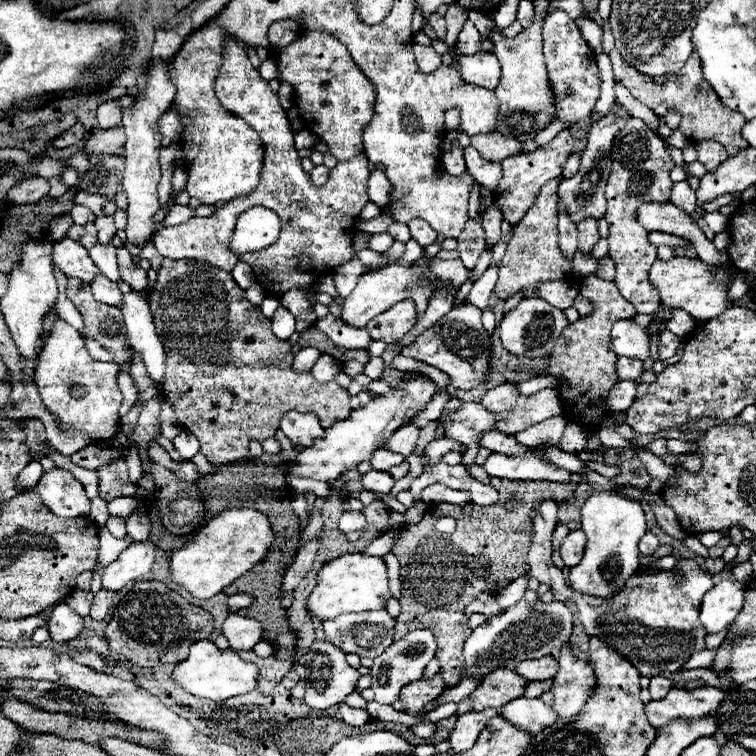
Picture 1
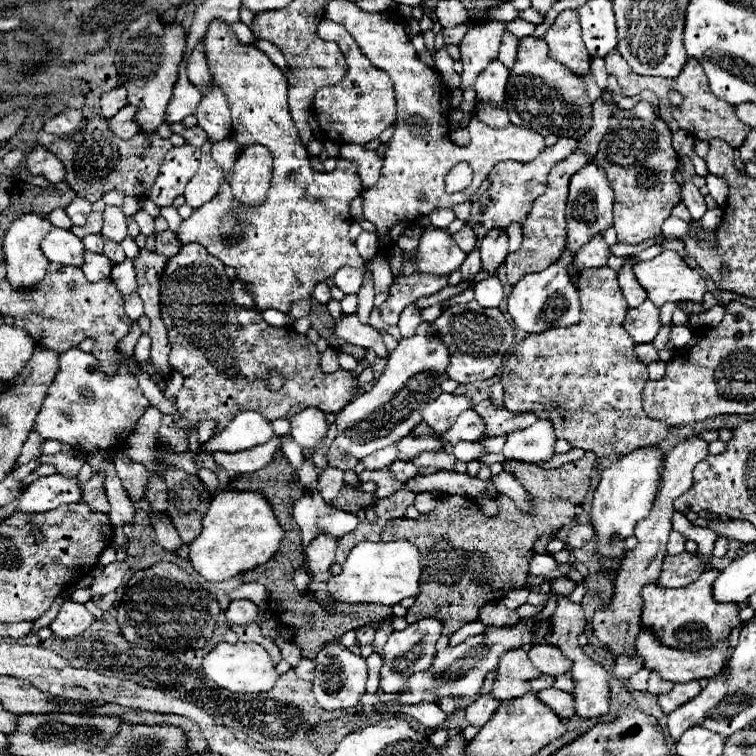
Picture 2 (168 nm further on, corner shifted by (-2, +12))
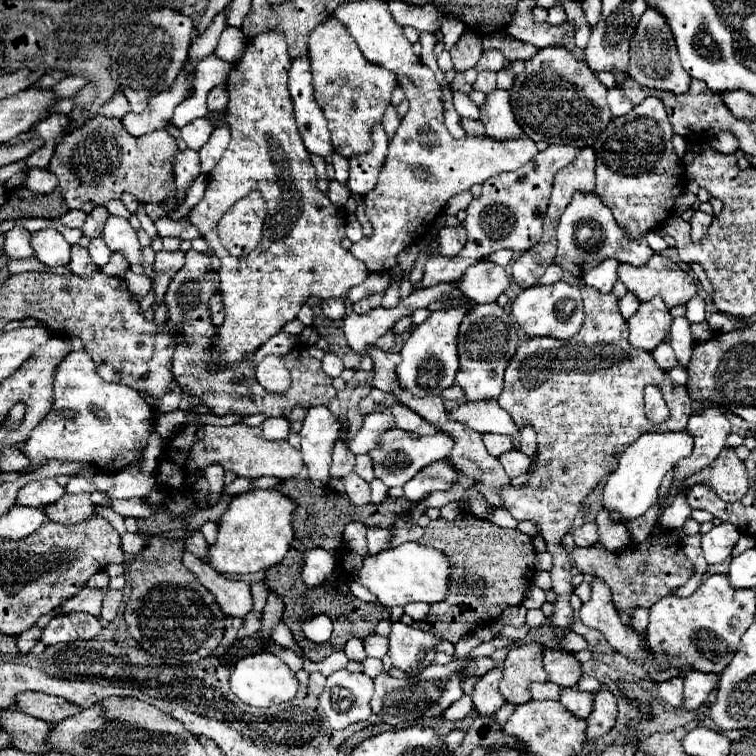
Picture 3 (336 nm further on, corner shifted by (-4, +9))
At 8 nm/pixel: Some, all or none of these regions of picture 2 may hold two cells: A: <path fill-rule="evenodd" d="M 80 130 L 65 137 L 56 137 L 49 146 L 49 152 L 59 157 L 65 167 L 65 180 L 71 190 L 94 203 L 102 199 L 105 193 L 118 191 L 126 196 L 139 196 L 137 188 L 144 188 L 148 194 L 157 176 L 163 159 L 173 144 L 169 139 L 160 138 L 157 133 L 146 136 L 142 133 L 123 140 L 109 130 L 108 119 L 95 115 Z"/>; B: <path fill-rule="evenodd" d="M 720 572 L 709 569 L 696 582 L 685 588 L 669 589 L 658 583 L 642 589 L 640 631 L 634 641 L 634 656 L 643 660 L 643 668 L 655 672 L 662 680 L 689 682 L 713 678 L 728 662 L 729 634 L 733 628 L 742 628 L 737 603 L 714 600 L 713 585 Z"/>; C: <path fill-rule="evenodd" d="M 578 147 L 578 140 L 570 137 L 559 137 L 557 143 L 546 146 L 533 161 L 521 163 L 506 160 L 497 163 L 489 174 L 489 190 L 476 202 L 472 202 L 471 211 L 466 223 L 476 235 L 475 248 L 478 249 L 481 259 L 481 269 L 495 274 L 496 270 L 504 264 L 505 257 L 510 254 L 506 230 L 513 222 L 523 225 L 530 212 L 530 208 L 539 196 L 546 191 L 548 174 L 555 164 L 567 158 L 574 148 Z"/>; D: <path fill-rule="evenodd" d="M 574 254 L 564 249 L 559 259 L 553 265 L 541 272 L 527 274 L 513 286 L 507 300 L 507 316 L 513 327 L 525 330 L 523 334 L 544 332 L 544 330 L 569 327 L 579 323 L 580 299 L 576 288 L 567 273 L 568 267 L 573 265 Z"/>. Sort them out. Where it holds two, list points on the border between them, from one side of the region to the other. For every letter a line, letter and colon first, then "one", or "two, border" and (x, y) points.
A: one
B: two, border (643, 626), (665, 646), (682, 650), (698, 651), (713, 646), (721, 639), (727, 639)
C: two, border (505, 231), (502, 228), (491, 229), (479, 241), (477, 247)
D: one

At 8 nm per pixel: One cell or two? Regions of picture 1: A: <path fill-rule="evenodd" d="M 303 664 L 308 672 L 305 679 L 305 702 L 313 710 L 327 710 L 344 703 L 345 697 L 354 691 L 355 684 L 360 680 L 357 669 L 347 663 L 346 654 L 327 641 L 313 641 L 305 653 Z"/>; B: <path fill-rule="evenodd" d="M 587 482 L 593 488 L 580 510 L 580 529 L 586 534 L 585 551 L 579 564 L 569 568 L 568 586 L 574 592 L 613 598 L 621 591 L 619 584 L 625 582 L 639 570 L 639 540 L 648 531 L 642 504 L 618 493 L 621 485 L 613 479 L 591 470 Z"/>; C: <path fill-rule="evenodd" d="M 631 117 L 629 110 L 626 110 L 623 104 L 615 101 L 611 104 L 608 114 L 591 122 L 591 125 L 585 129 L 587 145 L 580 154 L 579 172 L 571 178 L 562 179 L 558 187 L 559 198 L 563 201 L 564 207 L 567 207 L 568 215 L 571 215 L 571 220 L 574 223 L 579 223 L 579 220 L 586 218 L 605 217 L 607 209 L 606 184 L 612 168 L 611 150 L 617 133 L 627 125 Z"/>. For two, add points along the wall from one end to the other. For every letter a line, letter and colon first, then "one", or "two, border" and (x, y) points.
A: one
B: one
C: one

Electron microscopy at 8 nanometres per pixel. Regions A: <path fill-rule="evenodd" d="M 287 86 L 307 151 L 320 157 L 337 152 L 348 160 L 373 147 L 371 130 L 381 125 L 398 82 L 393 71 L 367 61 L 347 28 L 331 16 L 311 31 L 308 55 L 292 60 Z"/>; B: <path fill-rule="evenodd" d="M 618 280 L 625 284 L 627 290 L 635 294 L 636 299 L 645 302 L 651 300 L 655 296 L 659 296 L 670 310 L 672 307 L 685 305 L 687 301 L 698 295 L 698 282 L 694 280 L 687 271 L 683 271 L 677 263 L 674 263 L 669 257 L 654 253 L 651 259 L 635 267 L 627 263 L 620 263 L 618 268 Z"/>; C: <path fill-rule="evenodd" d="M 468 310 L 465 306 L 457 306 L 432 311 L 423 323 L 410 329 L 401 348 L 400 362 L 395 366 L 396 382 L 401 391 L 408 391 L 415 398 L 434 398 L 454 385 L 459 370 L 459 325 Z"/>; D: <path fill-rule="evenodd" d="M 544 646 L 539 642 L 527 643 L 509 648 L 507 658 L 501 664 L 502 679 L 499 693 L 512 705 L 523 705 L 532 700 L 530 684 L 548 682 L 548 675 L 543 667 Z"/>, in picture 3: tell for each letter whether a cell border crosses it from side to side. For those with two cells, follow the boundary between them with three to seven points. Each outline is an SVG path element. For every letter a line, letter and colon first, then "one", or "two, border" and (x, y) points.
A: two, border (308, 55), (313, 95), (315, 102), (322, 111), (334, 151)
B: one
C: one
D: one

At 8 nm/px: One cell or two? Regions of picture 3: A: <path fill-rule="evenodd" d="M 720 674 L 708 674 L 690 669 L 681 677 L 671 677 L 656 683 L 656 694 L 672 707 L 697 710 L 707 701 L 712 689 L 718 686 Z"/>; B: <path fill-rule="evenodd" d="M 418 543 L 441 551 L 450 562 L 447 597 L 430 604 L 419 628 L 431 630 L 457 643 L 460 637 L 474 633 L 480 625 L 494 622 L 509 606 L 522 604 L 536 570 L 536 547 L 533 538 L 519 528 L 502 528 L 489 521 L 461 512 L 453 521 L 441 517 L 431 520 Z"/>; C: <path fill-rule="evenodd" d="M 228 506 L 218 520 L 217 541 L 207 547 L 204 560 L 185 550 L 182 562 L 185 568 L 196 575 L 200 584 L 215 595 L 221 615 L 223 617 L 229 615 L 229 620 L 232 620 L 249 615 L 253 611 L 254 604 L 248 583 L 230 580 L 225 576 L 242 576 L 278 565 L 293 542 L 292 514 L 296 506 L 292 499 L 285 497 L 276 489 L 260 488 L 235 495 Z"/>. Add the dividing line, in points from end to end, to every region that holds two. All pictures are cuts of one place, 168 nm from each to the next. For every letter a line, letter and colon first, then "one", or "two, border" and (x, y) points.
A: two, border (682, 676), (682, 691), (681, 705)
B: one
C: two, border (205, 559), (213, 569), (224, 576)

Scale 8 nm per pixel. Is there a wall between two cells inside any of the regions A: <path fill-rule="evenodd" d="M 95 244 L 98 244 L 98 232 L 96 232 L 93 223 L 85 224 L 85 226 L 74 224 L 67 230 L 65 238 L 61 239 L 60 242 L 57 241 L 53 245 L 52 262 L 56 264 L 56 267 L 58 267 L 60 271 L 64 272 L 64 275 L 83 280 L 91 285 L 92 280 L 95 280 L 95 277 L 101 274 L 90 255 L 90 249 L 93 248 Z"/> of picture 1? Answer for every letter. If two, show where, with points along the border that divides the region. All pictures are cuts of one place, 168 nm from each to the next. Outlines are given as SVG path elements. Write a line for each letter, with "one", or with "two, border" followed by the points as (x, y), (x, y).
A: two, border (66, 237), (75, 239), (89, 251)

